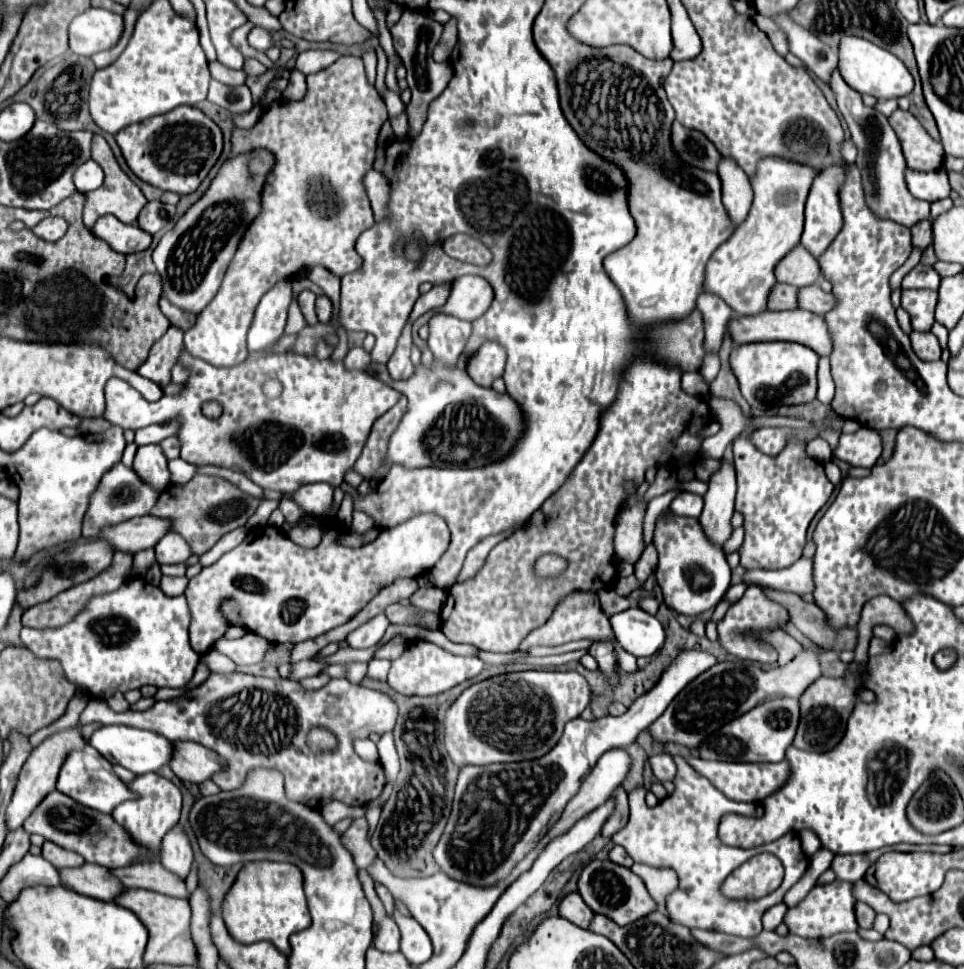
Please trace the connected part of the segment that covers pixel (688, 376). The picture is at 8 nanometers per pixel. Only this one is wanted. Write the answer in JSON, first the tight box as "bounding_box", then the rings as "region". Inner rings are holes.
{"bounding_box":[682,372,710,396],"region":[[[684,372],[682,374],[682,388],[684,392],[692,394],[692,396],[708,396],[710,394],[710,384],[702,382],[702,376],[698,372]]]}

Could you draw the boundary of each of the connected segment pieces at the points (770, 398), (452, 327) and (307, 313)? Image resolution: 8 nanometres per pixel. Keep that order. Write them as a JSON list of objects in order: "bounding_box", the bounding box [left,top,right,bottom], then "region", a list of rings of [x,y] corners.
[{"bounding_box":[730,342,818,410],"region":[[[752,342],[732,350],[730,366],[740,382],[742,396],[752,408],[772,410],[778,406],[810,404],[816,398],[818,354],[798,342]]]},{"bounding_box":[428,312,472,364],"region":[[[440,312],[430,318],[428,328],[430,328],[428,346],[434,354],[434,358],[444,360],[448,364],[456,364],[458,356],[464,350],[468,336],[470,336],[470,328],[472,328],[470,322],[464,322],[460,318]]]},{"bounding_box":[298,290,318,326],"region":[[[302,290],[302,292],[298,294],[298,304],[300,304],[302,314],[304,314],[304,318],[306,318],[306,322],[308,322],[310,326],[318,322],[316,312],[314,312],[314,300],[316,300],[316,296],[314,296],[310,290]]]}]

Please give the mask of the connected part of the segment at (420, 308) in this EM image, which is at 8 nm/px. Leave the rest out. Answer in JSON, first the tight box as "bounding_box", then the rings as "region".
{"bounding_box":[410,282,450,322],"region":[[[442,282],[442,286],[434,286],[434,288],[432,288],[430,292],[426,292],[426,294],[420,294],[420,298],[416,300],[414,310],[412,310],[412,314],[410,314],[410,322],[416,322],[422,314],[426,314],[426,312],[430,312],[430,310],[434,310],[434,308],[444,306],[446,300],[448,300],[448,296],[450,296],[450,286],[448,286],[448,282]]]}

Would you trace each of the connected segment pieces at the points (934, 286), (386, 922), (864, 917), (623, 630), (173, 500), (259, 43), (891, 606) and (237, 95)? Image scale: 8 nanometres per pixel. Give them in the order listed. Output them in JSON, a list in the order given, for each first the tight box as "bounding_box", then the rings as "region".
[{"bounding_box":[902,264,940,292],"region":[[[918,264],[902,280],[902,288],[926,288],[938,292],[938,286],[940,286],[940,276],[932,266],[924,266],[924,264]]]},{"bounding_box":[374,916,400,952],"region":[[[380,916],[378,924],[380,924],[380,930],[374,940],[376,942],[374,946],[380,952],[400,952],[400,930],[398,930],[396,922],[388,916]]]},{"bounding_box":[856,902,876,930],"region":[[[862,902],[856,904],[856,920],[858,920],[860,928],[872,930],[874,928],[874,918],[876,918],[876,912],[868,904],[862,904]]]},{"bounding_box":[610,606,664,658],"region":[[[632,606],[610,618],[618,644],[636,658],[654,656],[664,644],[662,624],[648,612]]]},{"bounding_box":[150,476,260,554],"region":[[[194,476],[190,482],[180,486],[168,486],[156,506],[150,510],[150,516],[166,518],[172,522],[172,530],[180,534],[192,548],[192,554],[204,554],[208,552],[224,534],[244,526],[248,518],[258,508],[260,500],[252,498],[244,492],[240,492],[230,482],[224,482],[222,478],[214,476]]]},{"bounding_box":[247,26,274,54],"region":[[[256,26],[256,28],[250,30],[247,40],[248,44],[250,44],[254,50],[258,50],[258,52],[262,52],[262,54],[274,46],[272,32],[266,30],[266,28],[260,28],[260,26]]]},{"bounding_box":[858,594,914,634],"region":[[[884,594],[874,596],[864,604],[858,628],[872,628],[874,624],[887,624],[896,634],[907,634],[914,630],[912,621],[902,610],[902,606]]]},{"bounding_box":[208,80,252,114],"region":[[[210,80],[210,90],[208,90],[208,100],[216,106],[222,106],[230,110],[232,114],[242,114],[252,108],[252,94],[246,84],[242,86],[228,86],[218,80]]]}]

